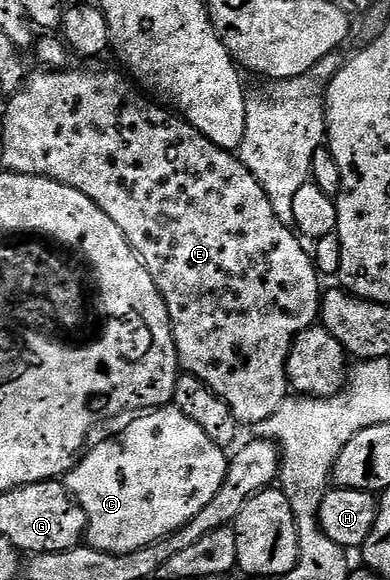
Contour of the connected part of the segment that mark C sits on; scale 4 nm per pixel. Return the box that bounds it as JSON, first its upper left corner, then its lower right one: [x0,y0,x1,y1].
[64,407,230,555]

